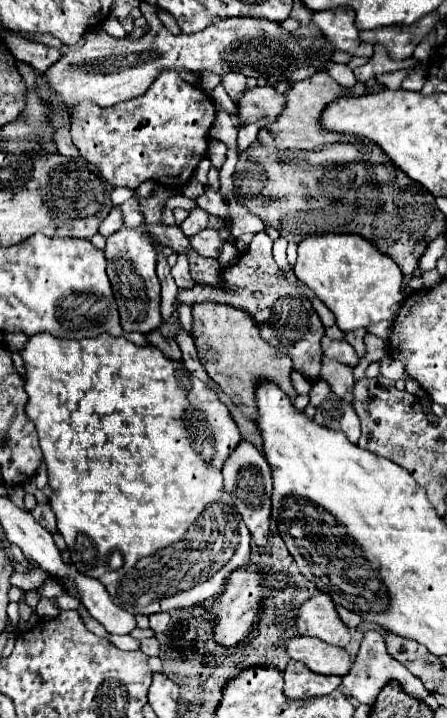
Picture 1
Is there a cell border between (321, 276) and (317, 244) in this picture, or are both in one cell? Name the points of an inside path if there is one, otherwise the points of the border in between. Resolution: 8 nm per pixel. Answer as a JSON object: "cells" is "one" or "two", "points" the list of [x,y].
{"cells":"one","points":[[319,260]]}

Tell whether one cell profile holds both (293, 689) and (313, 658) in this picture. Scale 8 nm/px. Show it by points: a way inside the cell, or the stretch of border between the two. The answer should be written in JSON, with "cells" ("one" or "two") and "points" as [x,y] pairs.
{"cells":"two","points":[[290,659],[300,661],[301,663],[307,665],[309,669],[312,669],[317,673],[322,673],[323,675],[342,676]]}

